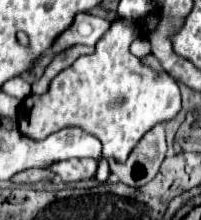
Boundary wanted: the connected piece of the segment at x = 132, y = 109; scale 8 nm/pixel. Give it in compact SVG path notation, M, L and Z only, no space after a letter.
M119 19L113 21L111 29L97 43L97 51L93 55L79 57L71 67L61 71L49 85L45 95L29 95L19 107L19 129L23 135L33 139L45 139L47 135L65 129L65 127L81 127L85 133L95 135L103 143L103 157L125 161L137 141L157 123L171 121L181 109L179 85L169 73L157 73L149 65L145 65L139 57L131 55L129 45L137 39L139 27L131 21Z

